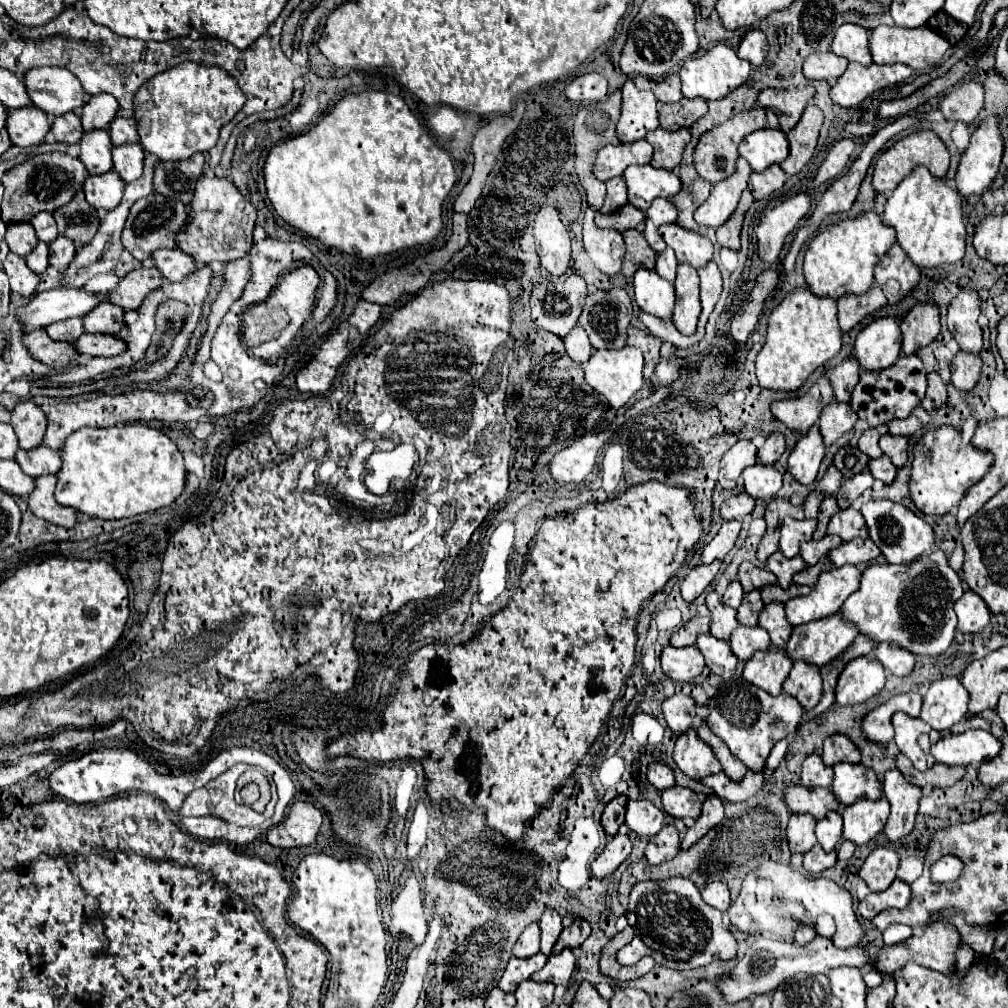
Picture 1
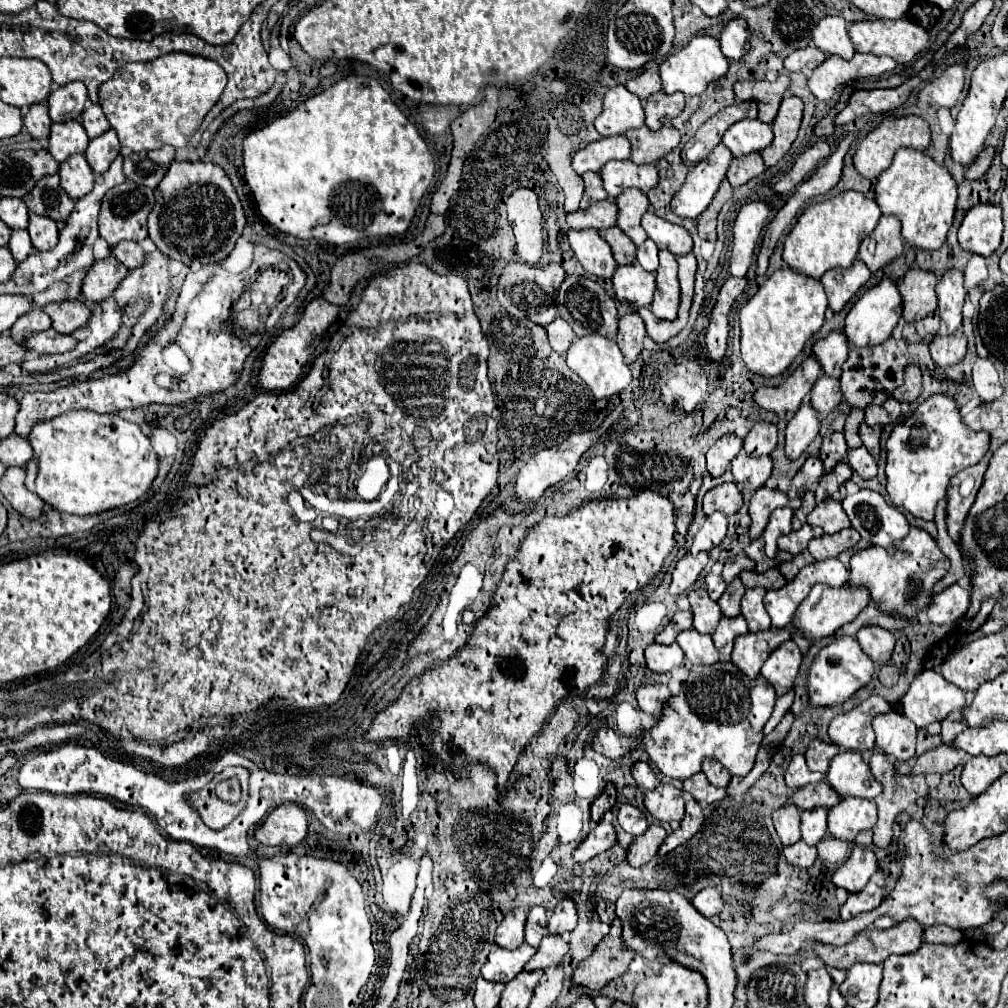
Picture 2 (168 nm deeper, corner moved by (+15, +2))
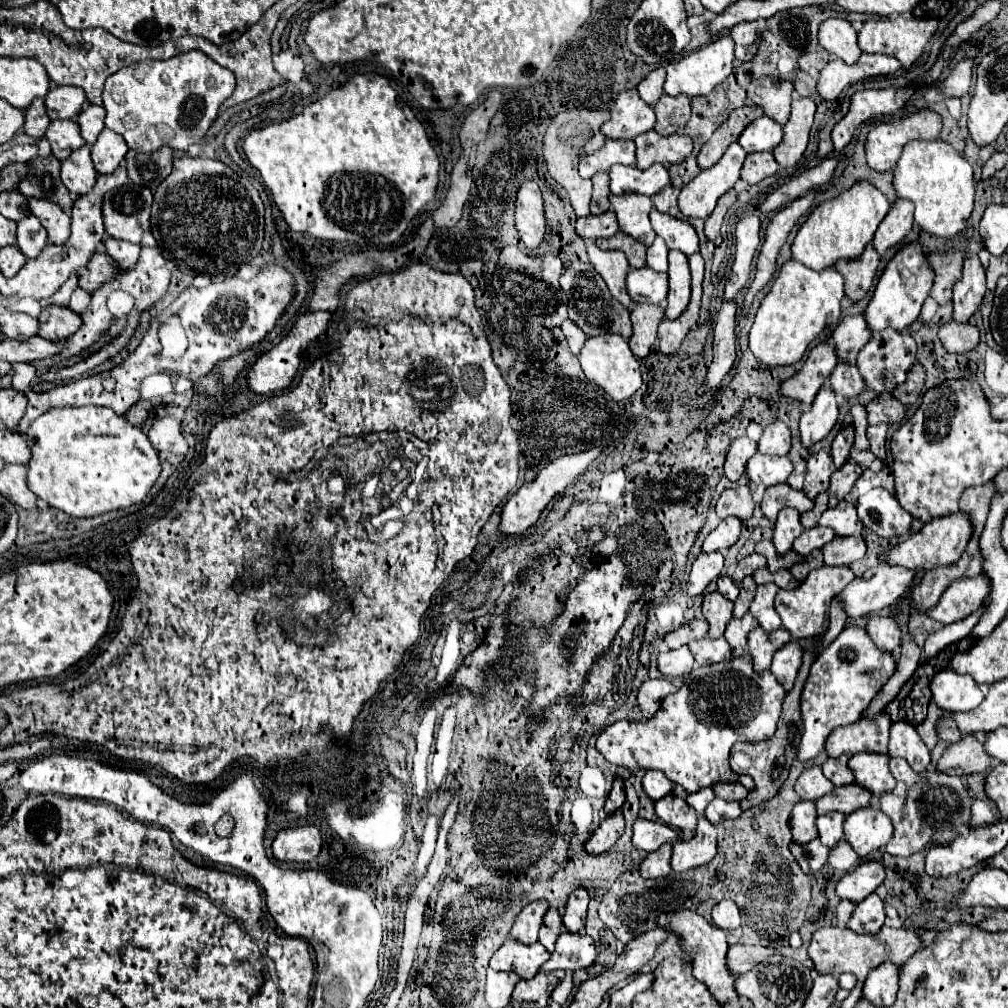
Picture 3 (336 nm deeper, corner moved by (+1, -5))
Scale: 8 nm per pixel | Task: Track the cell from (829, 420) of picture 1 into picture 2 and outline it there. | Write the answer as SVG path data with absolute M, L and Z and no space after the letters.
M820 376L810 392L810 404L818 412L818 416L826 418L838 408L840 402L842 402L840 380L830 378L830 376Z

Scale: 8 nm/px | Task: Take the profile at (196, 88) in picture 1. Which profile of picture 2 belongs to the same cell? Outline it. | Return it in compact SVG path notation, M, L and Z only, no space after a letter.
M172 52L152 62L122 66L108 82L100 86L98 96L108 122L118 132L122 148L126 152L142 152L142 150L154 150L166 144L174 148L186 148L190 138L194 136L194 132L200 128L202 120L210 112L210 108L220 100L224 88L226 88L226 74L218 66L218 62L206 60L202 56L190 56L184 52Z

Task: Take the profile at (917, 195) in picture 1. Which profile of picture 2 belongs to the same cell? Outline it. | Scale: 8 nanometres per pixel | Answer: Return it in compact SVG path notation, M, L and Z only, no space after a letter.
M900 148L890 168L886 168L876 182L876 204L884 216L896 216L902 222L902 238L922 250L938 250L946 242L956 210L956 182L948 170L936 164L928 154Z

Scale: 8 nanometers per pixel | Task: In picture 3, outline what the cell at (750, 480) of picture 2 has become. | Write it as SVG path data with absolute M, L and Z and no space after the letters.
M756 453L746 463L746 473L754 483L770 487L788 479L792 473L792 463L788 457L766 457L762 453Z

